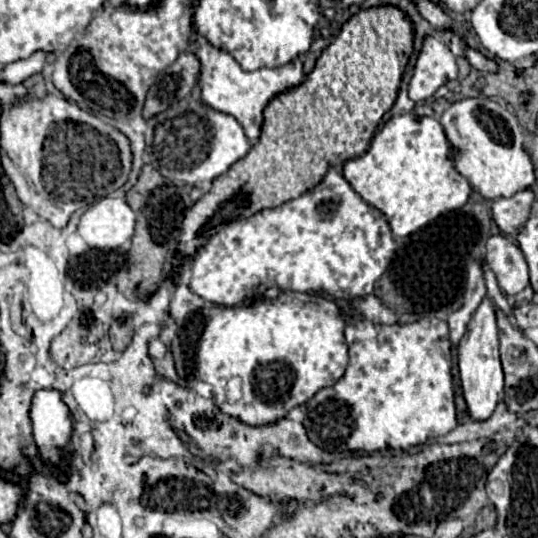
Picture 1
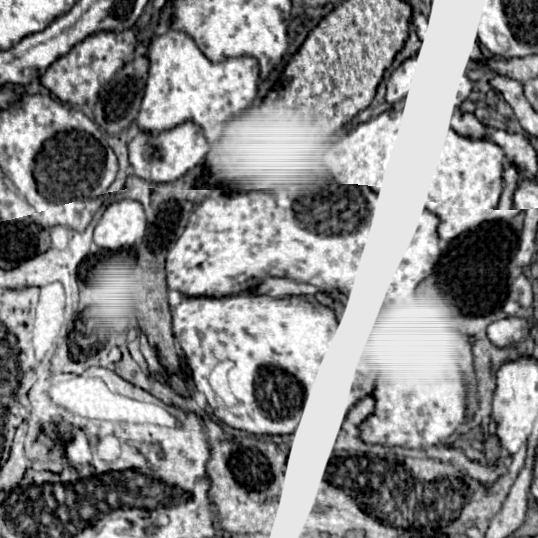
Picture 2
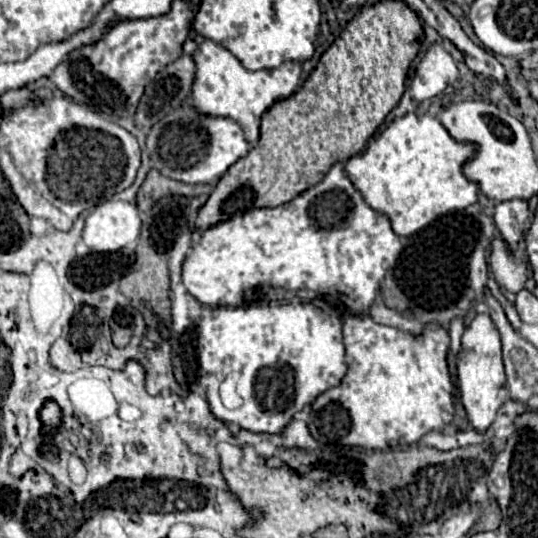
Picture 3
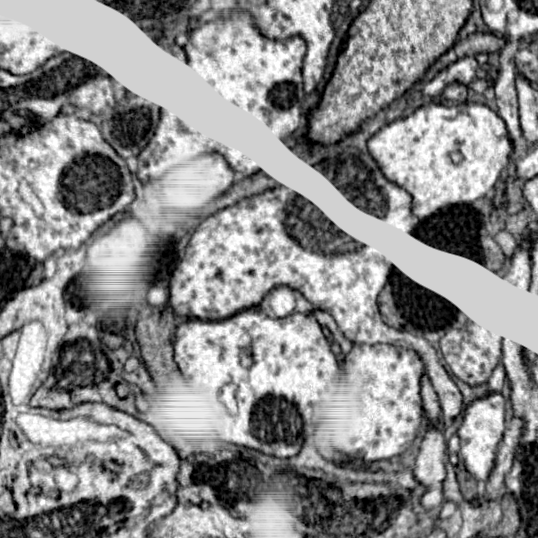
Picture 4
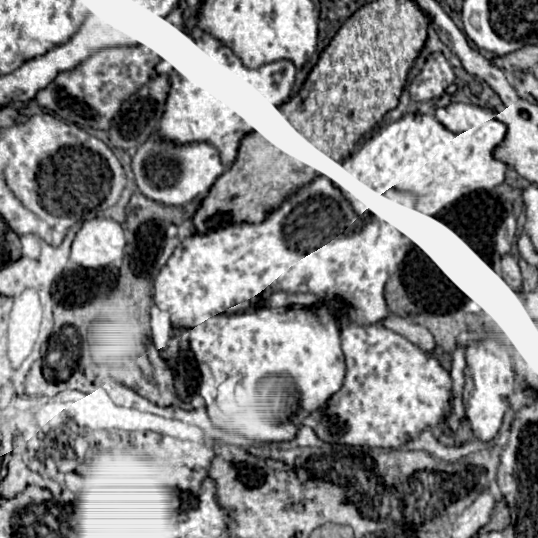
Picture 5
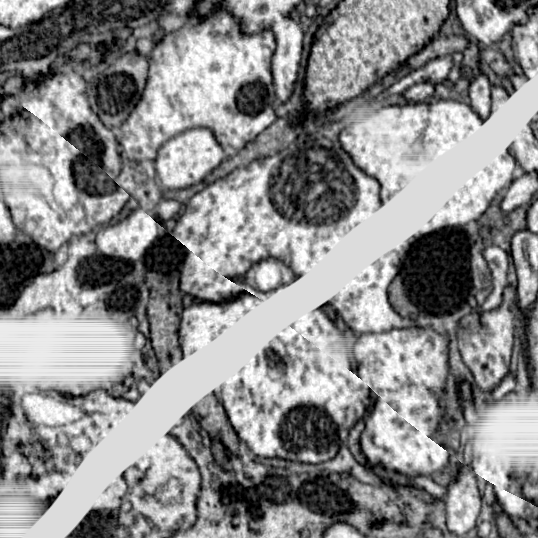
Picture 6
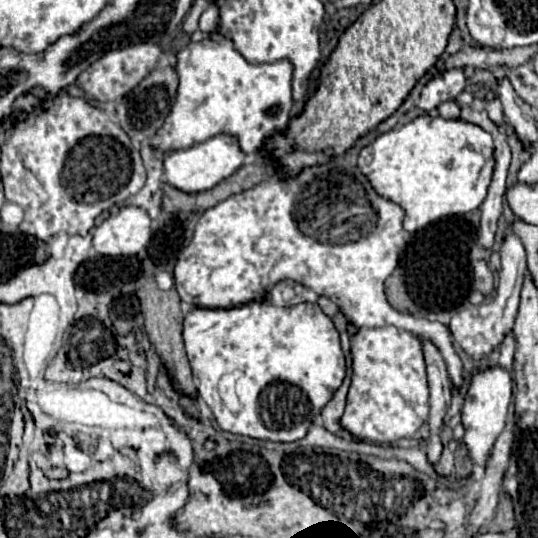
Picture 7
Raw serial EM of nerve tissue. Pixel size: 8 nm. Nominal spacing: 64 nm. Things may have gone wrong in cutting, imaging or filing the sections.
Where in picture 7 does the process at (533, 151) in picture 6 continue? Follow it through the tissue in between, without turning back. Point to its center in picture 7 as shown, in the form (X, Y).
(521, 115)

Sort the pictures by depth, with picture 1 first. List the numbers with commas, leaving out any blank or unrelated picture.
1, 3, 5, 2, 7, 4, 6

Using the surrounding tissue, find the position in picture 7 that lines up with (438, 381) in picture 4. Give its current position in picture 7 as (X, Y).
(448, 365)

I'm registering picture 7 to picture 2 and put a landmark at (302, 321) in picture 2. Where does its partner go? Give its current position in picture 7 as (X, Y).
(305, 328)

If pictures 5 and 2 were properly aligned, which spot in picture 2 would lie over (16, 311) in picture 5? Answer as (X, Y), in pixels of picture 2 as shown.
(42, 292)

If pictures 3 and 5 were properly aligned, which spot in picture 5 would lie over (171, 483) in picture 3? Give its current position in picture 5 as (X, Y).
(172, 488)

